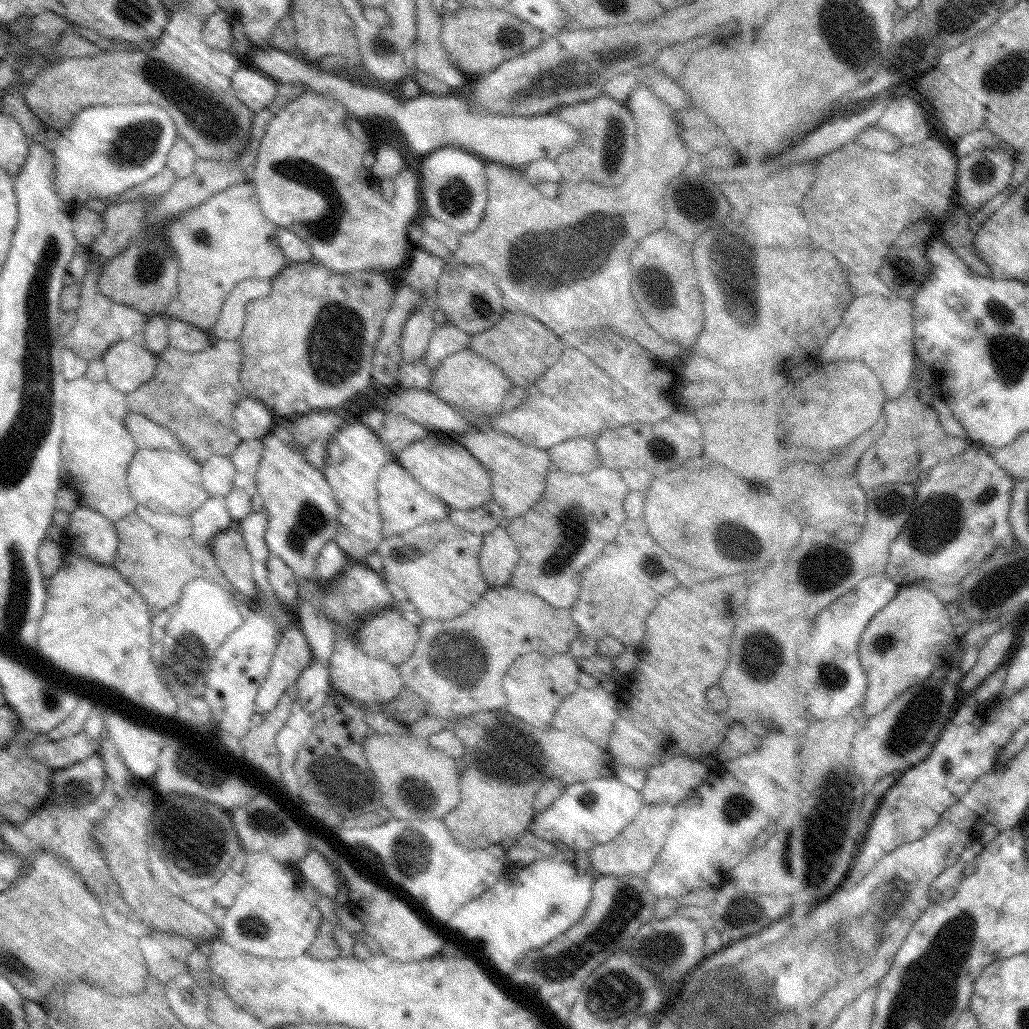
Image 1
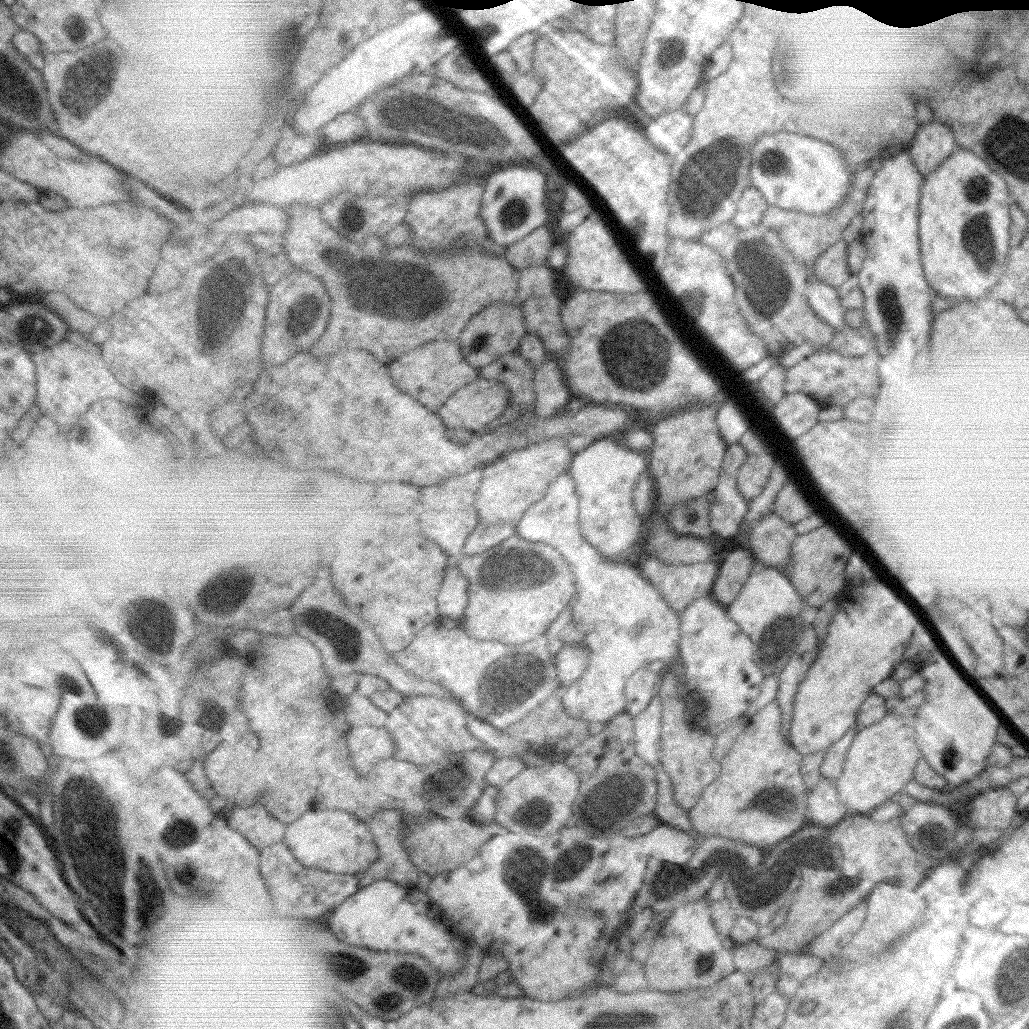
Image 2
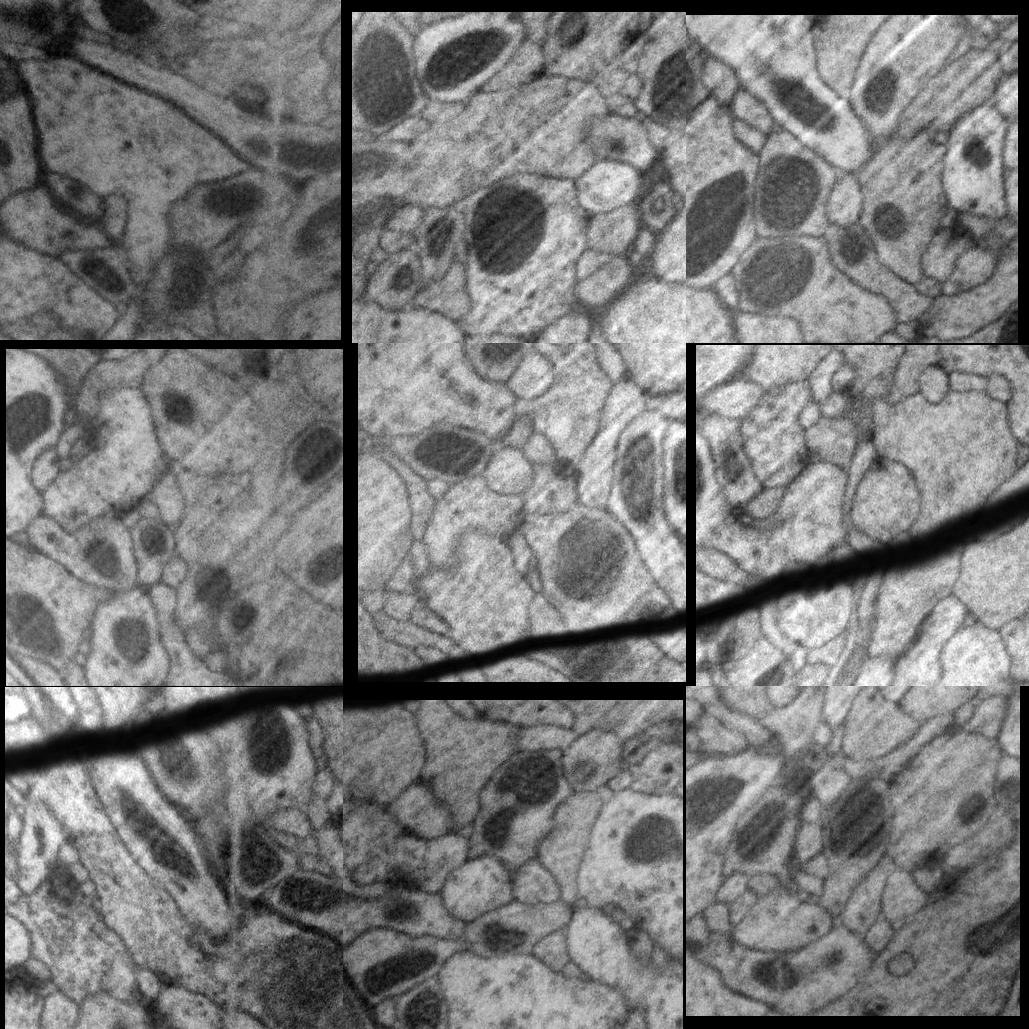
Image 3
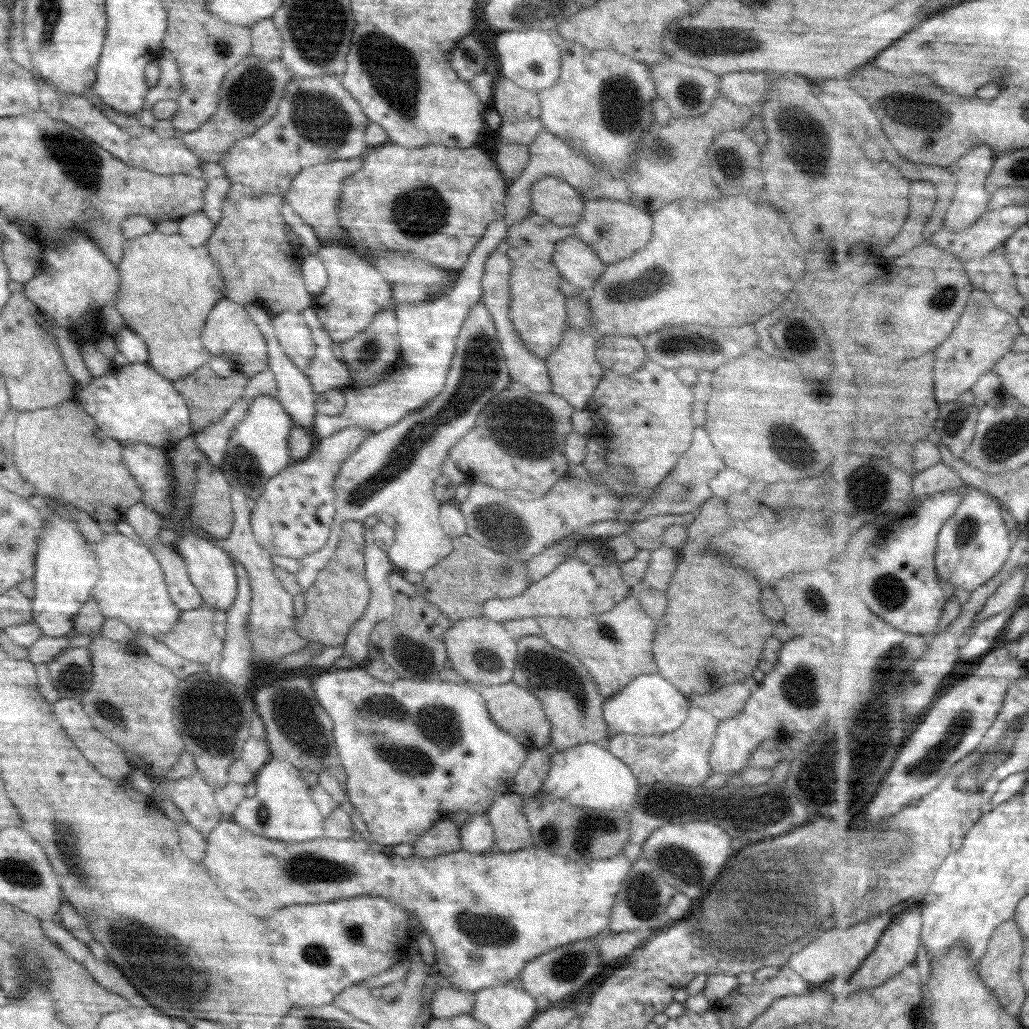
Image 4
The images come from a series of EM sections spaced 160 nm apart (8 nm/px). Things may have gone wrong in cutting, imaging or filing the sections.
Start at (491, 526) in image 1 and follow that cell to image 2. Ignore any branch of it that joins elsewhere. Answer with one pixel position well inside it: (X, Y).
(482, 538)

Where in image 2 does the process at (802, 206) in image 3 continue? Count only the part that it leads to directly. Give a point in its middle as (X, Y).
(867, 117)

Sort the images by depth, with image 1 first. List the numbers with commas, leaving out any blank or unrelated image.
1, 2, 4, 3

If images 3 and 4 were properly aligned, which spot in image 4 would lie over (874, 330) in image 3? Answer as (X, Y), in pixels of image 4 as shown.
(227, 170)

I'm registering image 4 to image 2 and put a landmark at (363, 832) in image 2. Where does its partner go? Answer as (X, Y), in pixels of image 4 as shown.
(613, 692)

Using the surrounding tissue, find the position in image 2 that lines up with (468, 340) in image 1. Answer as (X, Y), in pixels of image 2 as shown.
(494, 367)

